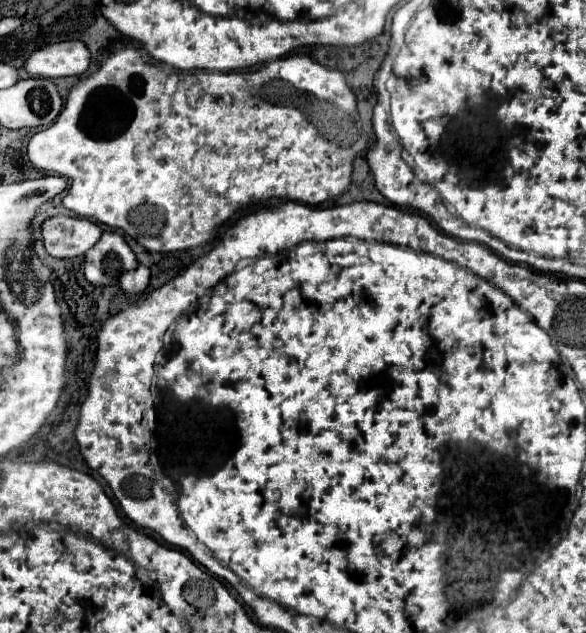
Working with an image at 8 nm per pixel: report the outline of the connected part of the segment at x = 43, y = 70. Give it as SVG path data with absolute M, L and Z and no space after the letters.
M65 40L31 52L25 68L37 78L79 76L91 64L91 54L81 40Z

